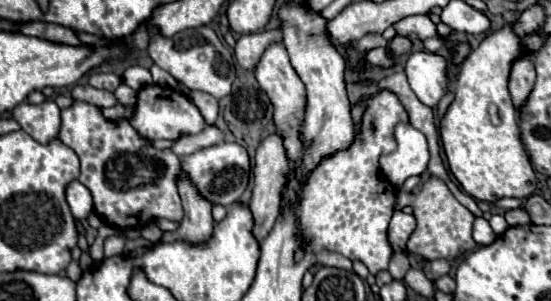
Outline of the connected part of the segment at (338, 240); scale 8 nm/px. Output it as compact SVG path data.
M382 90L366 102L368 110L364 114L362 134L356 134L356 142L346 152L322 160L308 176L296 212L302 236L308 240L306 250L320 252L328 248L350 260L362 260L370 274L378 274L388 270L392 260L388 224L396 200L396 188L390 188L390 182L378 172L378 158L394 150L394 124L408 120L408 114L396 94L388 90Z

